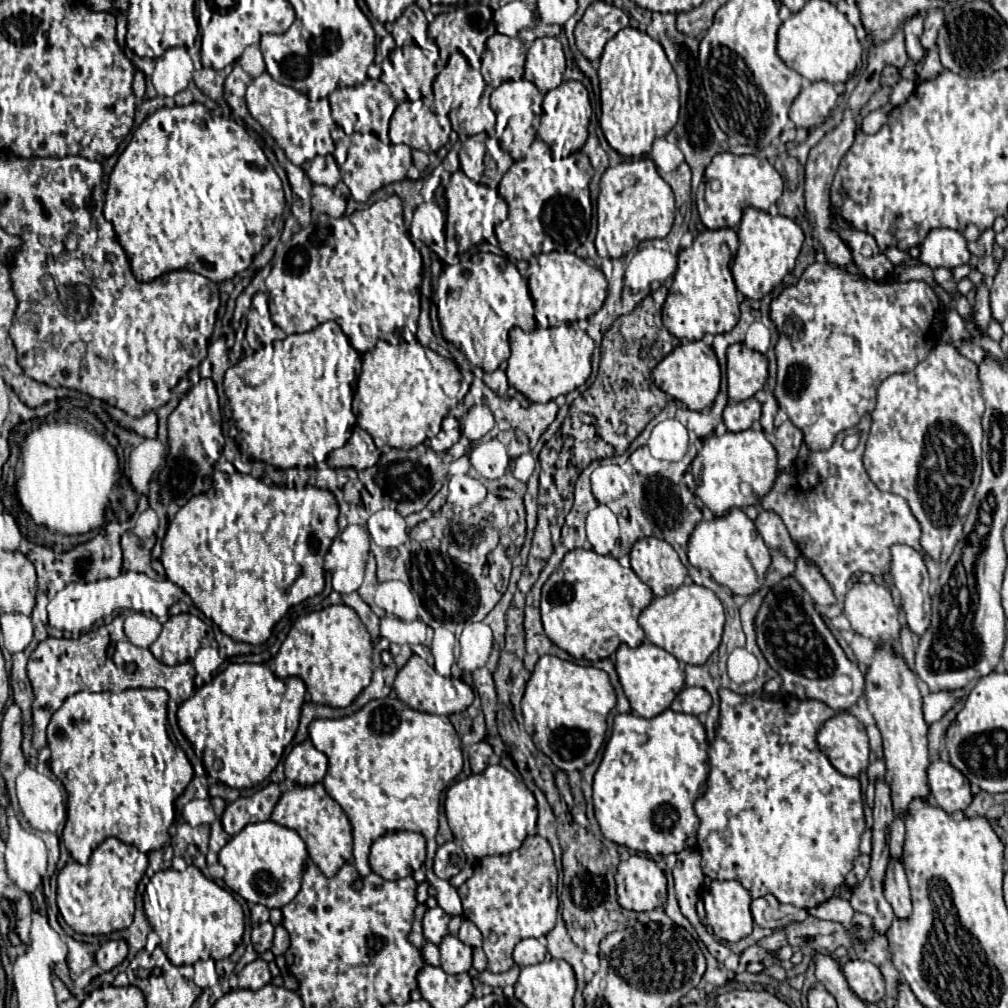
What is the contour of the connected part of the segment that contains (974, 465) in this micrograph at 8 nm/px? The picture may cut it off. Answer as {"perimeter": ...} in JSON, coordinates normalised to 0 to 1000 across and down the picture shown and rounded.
{"perimeter":[[[939,339],[930,341],[904,369],[882,373],[870,389],[870,403],[864,409],[866,421],[856,452],[858,466],[872,486],[896,492],[902,498],[904,508],[916,524],[914,542],[928,558],[938,558],[945,548],[947,536],[953,532],[967,484],[971,480],[975,405],[977,401],[969,361],[959,357],[945,341]]]}

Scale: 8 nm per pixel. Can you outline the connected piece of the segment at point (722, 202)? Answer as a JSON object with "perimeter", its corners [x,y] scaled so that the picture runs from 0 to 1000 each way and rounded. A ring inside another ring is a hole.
{"perimeter":[[[717,151],[709,155],[709,159],[701,165],[697,187],[689,193],[690,204],[695,214],[695,220],[703,228],[715,228],[715,226],[733,226],[735,214],[739,206],[751,206],[761,210],[765,202],[771,200],[771,196],[777,190],[777,179],[771,173],[771,169],[753,155],[729,155],[725,151]],[[711,179],[715,187],[711,190],[705,188],[705,181]]]}

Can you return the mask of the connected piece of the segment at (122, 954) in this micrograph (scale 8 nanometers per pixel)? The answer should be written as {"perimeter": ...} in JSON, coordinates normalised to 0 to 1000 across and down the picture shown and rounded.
{"perimeter":[[[107,933],[100,938],[94,946],[94,954],[102,964],[112,962],[126,949],[126,935],[124,933]]]}

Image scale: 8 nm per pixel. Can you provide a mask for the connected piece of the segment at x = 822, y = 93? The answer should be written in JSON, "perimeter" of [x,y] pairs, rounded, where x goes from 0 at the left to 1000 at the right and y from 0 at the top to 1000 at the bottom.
{"perimeter":[[[807,81],[789,97],[783,117],[791,127],[809,127],[824,117],[830,107],[830,91],[820,81]]]}

